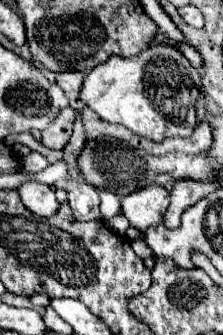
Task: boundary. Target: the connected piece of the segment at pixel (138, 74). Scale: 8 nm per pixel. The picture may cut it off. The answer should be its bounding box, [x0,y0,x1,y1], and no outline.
[79,43,205,143]

